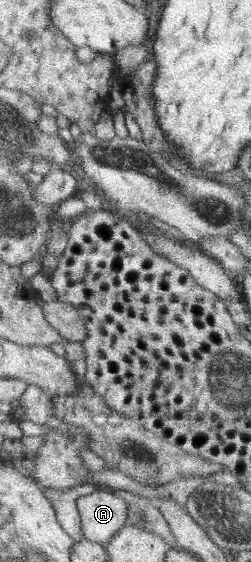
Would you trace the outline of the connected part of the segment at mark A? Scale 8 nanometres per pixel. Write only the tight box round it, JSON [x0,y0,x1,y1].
[78,487,127,545]

